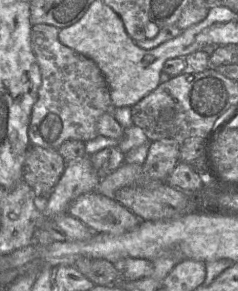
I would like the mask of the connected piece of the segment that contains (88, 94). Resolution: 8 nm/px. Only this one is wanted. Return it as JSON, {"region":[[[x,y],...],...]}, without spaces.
{"region":[[[36,24],[31,28],[31,43],[41,72],[41,85],[38,98],[32,107],[28,136],[31,145],[43,148],[58,148],[67,140],[80,140],[87,142],[95,139],[97,121],[105,113],[111,113],[115,108],[111,101],[110,89],[106,78],[98,65],[74,49],[62,44],[58,38],[59,29],[49,24]]]}

